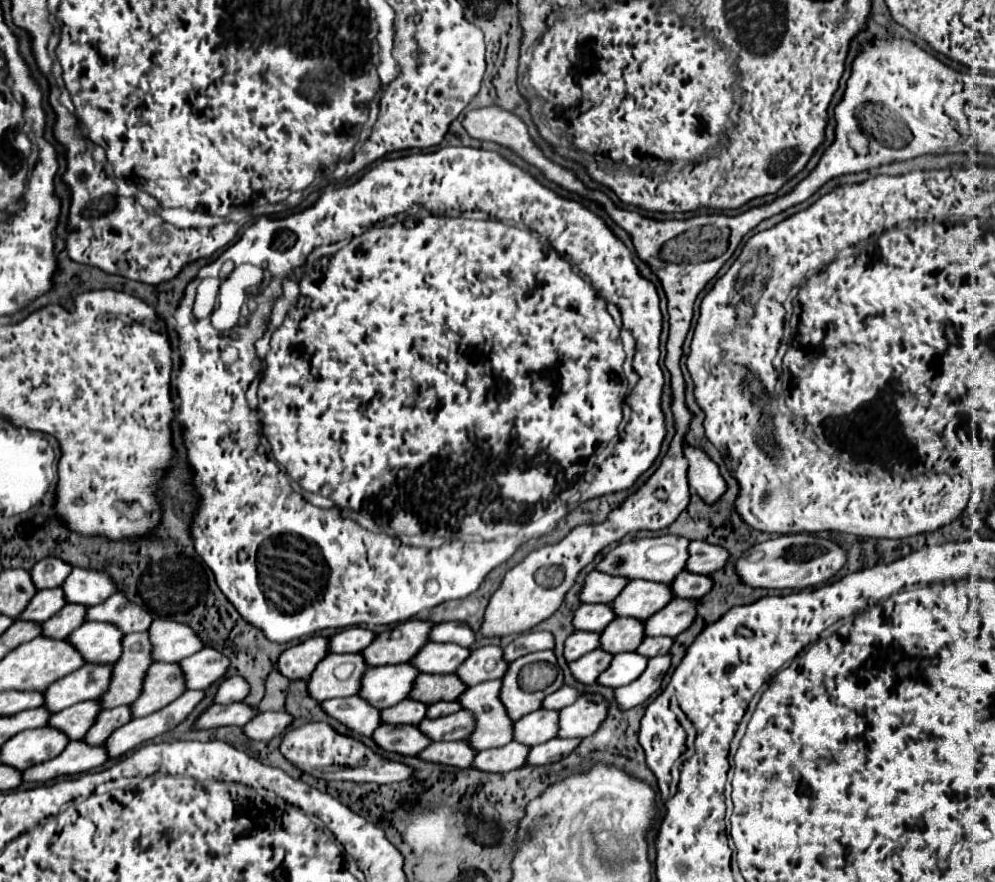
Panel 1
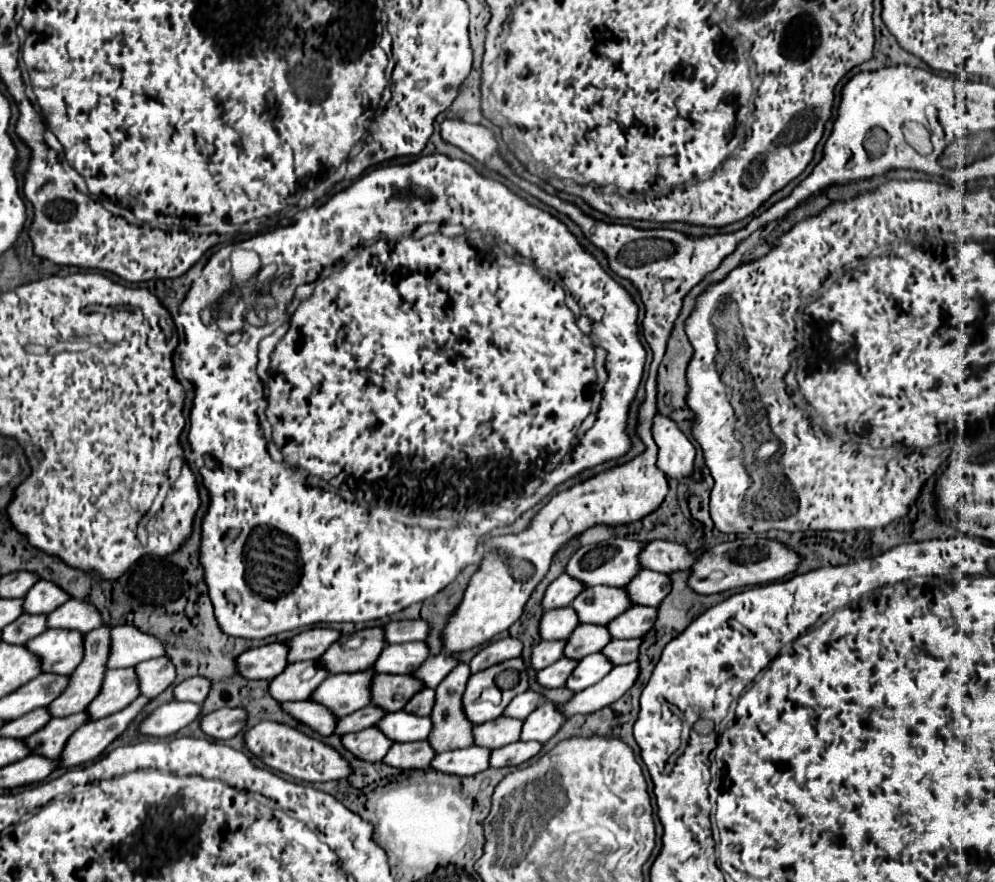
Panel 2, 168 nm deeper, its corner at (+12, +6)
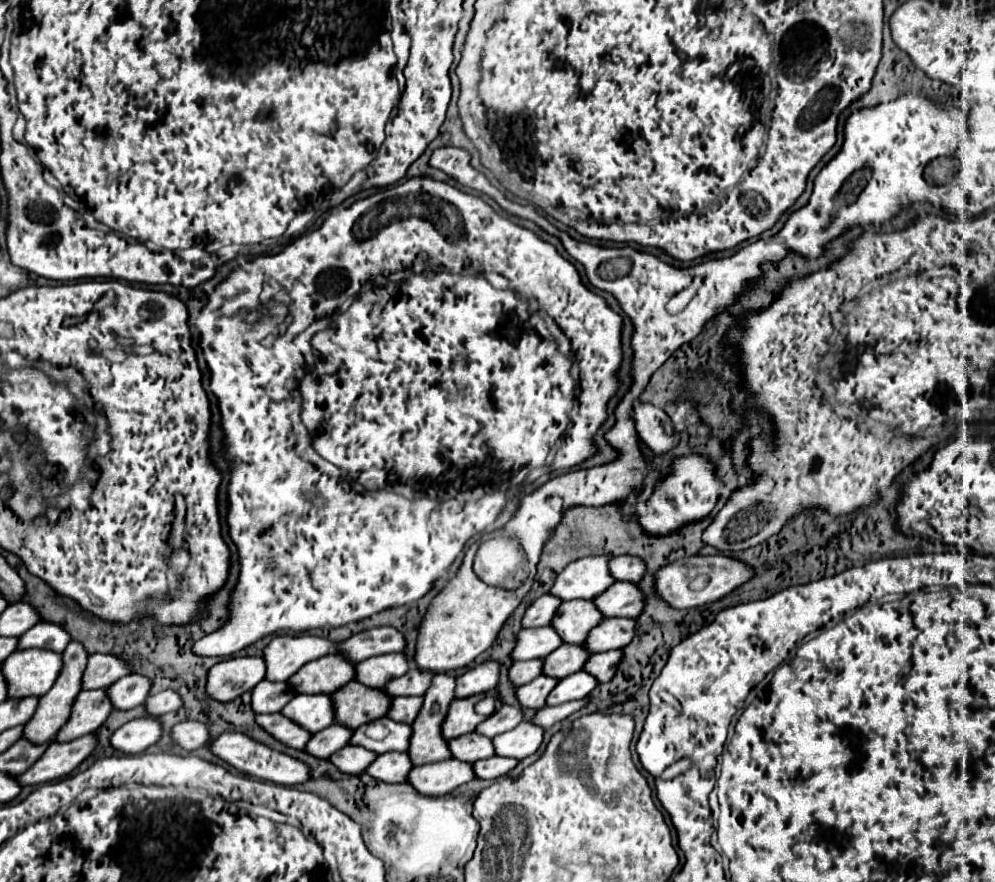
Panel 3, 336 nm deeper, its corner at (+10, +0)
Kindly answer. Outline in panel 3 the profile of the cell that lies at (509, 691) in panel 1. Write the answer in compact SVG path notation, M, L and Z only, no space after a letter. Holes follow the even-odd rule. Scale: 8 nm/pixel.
M474 696L470 700L452 700L448 714L442 722L442 738L452 740L462 734L474 732L474 728L482 722L482 716L476 714L474 706L480 700L480 696Z

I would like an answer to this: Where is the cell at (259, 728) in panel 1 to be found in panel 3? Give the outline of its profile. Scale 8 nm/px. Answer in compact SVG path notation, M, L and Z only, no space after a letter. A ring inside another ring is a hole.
M180 722L172 728L170 738L176 746L180 746L184 750L196 750L206 740L210 740L210 734L202 722Z

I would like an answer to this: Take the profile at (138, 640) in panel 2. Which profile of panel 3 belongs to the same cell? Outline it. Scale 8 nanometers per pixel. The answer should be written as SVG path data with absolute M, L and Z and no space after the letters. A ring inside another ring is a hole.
M94 654L88 658L88 666L82 674L82 690L108 688L126 674L130 674L130 668L126 668L122 660L114 660L110 654Z

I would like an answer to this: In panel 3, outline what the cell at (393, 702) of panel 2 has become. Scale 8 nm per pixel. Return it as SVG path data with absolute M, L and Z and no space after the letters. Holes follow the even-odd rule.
M354 680L344 684L332 696L334 722L346 728L358 728L370 720L378 720L390 708L390 698L378 688L366 688Z

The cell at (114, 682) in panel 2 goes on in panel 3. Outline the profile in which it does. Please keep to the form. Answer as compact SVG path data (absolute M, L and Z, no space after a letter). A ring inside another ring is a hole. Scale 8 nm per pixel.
M106 690L96 692L80 692L72 702L72 712L66 724L56 732L56 742L70 742L80 736L92 734L114 708L106 698Z

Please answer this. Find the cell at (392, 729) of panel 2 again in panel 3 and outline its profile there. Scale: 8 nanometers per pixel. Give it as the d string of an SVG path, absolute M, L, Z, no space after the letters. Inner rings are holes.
M382 716L370 724L362 724L360 728L356 728L348 744L362 746L376 754L406 752L406 744L410 744L410 726Z

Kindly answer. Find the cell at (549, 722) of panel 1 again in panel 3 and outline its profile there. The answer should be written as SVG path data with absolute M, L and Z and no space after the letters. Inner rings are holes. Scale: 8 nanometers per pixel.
M476 732L448 740L448 750L450 750L452 758L462 760L462 762L470 762L470 764L476 760L482 760L482 758L494 756L492 740L486 736L478 736Z

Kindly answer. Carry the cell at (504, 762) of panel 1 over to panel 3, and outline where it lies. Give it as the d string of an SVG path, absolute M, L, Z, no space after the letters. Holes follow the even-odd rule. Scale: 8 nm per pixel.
M448 758L442 762L412 768L408 774L408 784L412 784L424 796L444 796L470 782L472 778L472 764Z

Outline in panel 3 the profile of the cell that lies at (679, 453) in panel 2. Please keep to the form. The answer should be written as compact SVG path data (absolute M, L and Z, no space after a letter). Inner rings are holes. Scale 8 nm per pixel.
M636 402L632 408L632 420L634 420L638 436L656 454L662 454L676 446L678 434L672 426L672 420L662 408L654 404L646 404L646 402Z

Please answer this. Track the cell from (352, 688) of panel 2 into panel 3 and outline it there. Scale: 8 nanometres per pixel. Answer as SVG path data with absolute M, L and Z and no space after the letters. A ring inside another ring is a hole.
M294 696L290 704L280 710L280 714L290 718L294 724L302 726L310 734L334 724L330 696Z

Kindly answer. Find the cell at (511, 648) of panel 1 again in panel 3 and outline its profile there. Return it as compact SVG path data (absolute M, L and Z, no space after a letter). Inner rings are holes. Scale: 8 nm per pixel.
M484 662L476 668L470 668L466 674L456 678L454 698L470 698L478 694L486 694L498 684L498 670L500 666L496 662Z

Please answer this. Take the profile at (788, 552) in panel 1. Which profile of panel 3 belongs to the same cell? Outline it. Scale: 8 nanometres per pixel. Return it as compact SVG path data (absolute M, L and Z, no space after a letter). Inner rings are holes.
M690 556L690 558L680 558L680 560L660 568L654 574L654 592L670 608L688 610L688 608L698 608L702 604L708 604L708 602L714 602L714 600L726 596L728 592L732 592L734 588L744 584L750 576L752 576L752 570L746 564L742 564L740 560L726 558L726 556ZM692 580L708 580L708 582L702 590L692 590L690 588Z

